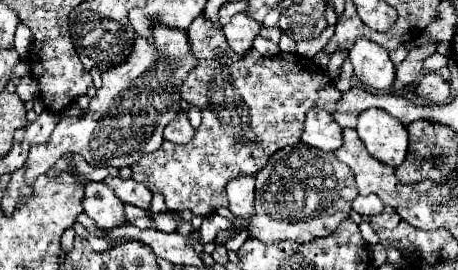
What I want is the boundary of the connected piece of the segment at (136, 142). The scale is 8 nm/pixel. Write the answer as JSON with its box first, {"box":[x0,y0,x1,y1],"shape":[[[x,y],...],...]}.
{"box":[25,23,197,185],"shape":[[[157,23],[153,27],[153,43],[135,35],[131,55],[125,63],[101,73],[103,85],[97,89],[89,107],[77,117],[63,115],[49,141],[31,147],[25,163],[25,181],[33,185],[65,153],[79,153],[93,167],[129,167],[141,155],[157,151],[163,143],[165,125],[175,121],[181,111],[181,87],[195,65],[197,57],[191,55],[187,31]]]}

